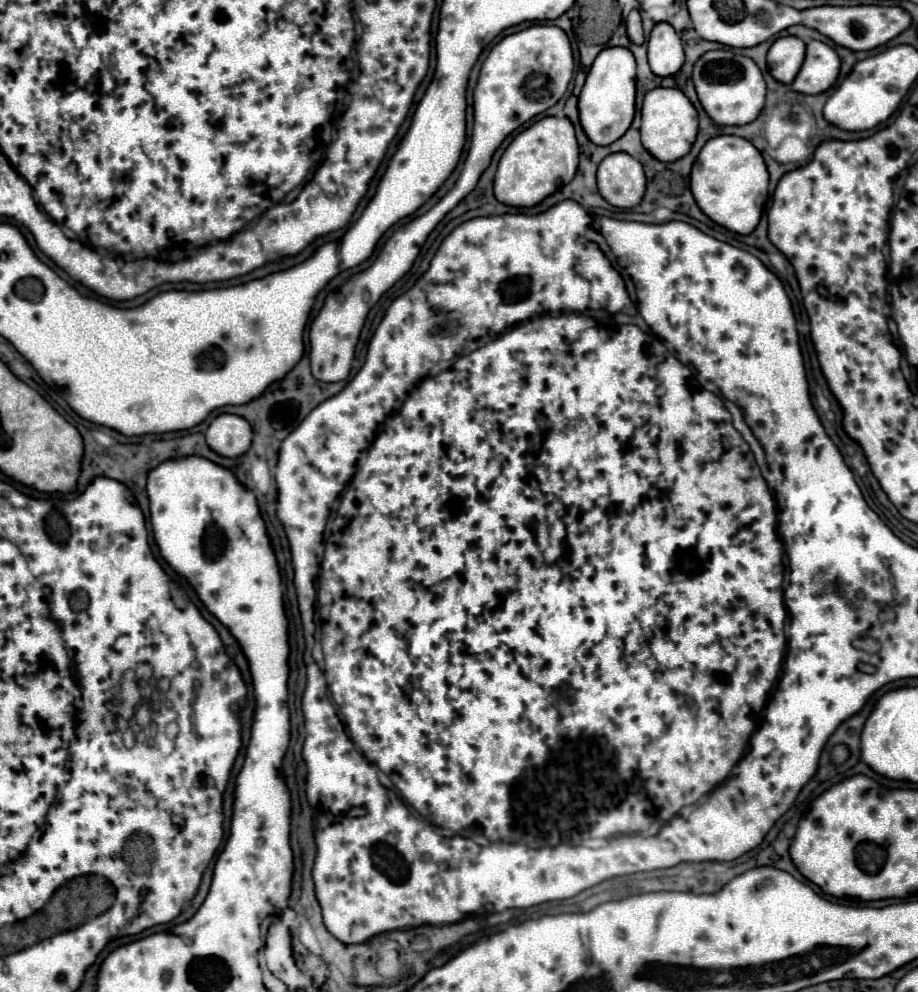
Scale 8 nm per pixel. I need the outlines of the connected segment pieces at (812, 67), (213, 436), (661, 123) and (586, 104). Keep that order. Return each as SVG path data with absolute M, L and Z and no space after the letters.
M810 41L806 47L806 59L792 81L792 89L806 95L818 95L830 89L838 77L840 59L832 47L822 41Z
M218 415L206 429L206 443L222 457L238 457L248 451L252 427L240 415Z
M656 87L646 93L642 105L642 145L658 159L658 161L676 161L688 155L696 133L698 133L698 113L690 99L680 89Z
M606 47L594 59L578 103L582 129L592 143L610 145L628 131L636 111L636 69L634 55L626 47Z

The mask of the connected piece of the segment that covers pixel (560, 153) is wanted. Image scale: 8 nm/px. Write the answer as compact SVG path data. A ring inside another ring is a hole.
M544 117L522 131L504 151L496 179L494 195L500 203L512 207L532 207L552 195L564 183L570 183L578 169L578 141L574 127L566 117Z

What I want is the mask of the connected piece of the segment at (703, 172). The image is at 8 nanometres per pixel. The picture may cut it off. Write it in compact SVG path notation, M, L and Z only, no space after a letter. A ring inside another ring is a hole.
M736 135L712 137L694 161L690 191L698 207L714 223L740 235L752 233L762 217L762 209L756 205L756 199L760 195L768 195L768 171L762 153L748 139Z

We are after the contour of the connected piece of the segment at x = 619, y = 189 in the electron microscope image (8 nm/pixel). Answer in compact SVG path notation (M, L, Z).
M612 153L598 167L598 191L614 207L636 207L646 189L646 175L638 159L628 153Z

